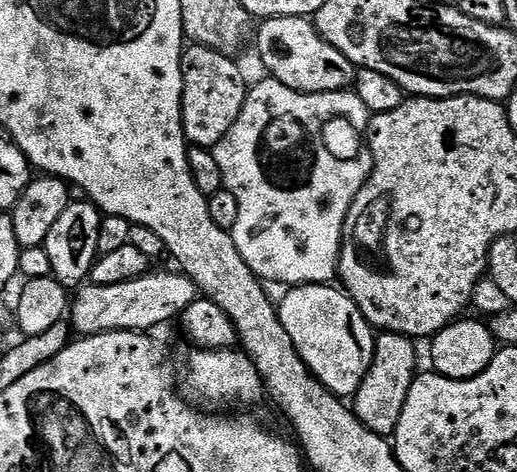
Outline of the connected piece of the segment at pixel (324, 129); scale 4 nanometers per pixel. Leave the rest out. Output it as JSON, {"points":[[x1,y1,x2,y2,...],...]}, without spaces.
{"points":[[265,78,258,85,251,87,246,93,246,101,240,110,240,118,232,126,230,135,226,136,212,151,216,158,216,166,220,166,220,174,225,191,230,192,238,203,236,226,233,230,234,245,240,250,240,258,254,271,254,275,263,282,271,280,274,284,297,286,300,284,330,284,338,275,338,261,344,247,344,229,346,218,354,207,354,199,370,179,374,169,374,159,370,153,364,133,369,129,372,113,366,109,364,102,352,90,344,92,297,92,280,81]]}

